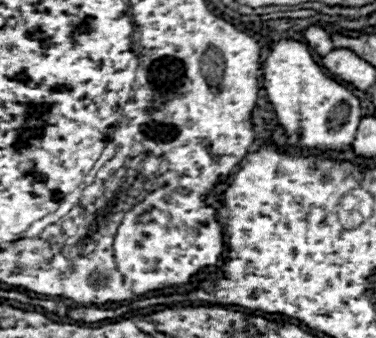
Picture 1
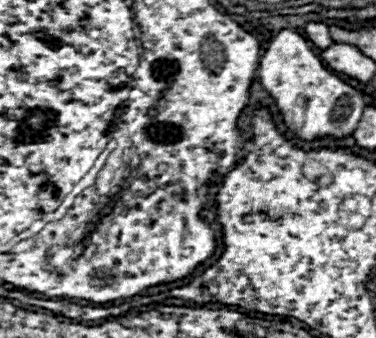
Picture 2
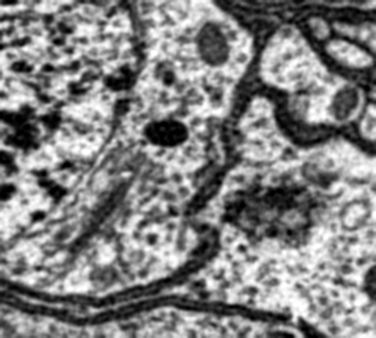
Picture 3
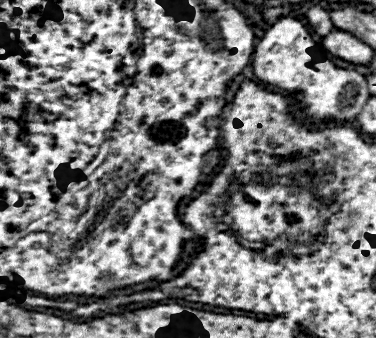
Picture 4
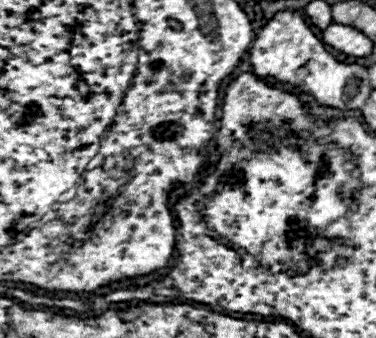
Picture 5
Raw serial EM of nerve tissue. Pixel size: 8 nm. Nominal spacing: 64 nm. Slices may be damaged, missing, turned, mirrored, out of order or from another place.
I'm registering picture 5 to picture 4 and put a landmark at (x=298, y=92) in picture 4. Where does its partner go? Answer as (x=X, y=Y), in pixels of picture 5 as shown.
(x=298, y=92)

